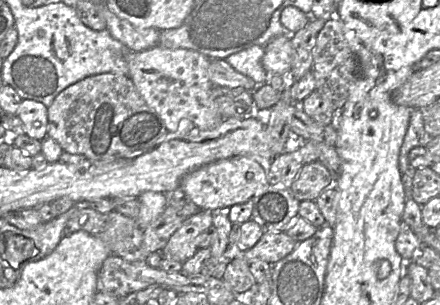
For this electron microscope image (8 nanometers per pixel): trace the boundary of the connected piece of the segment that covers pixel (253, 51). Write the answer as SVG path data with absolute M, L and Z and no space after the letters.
M253 45L229 55L225 60L238 72L251 78L257 85L269 83L269 74L262 65L264 46Z

